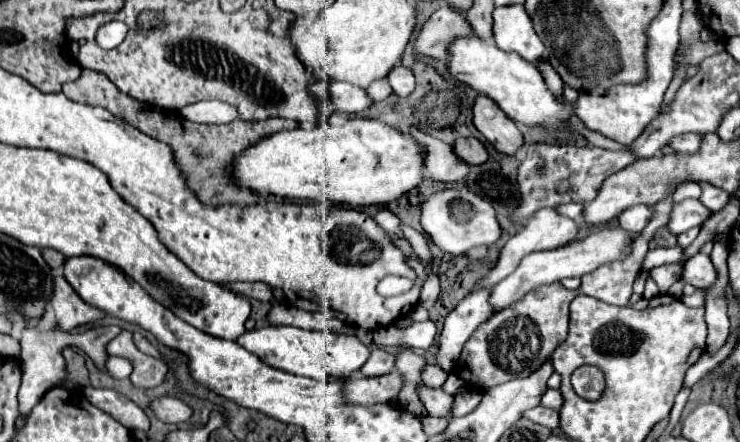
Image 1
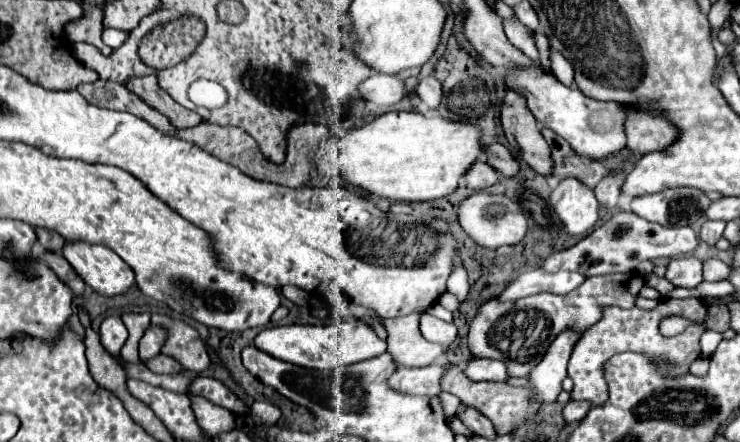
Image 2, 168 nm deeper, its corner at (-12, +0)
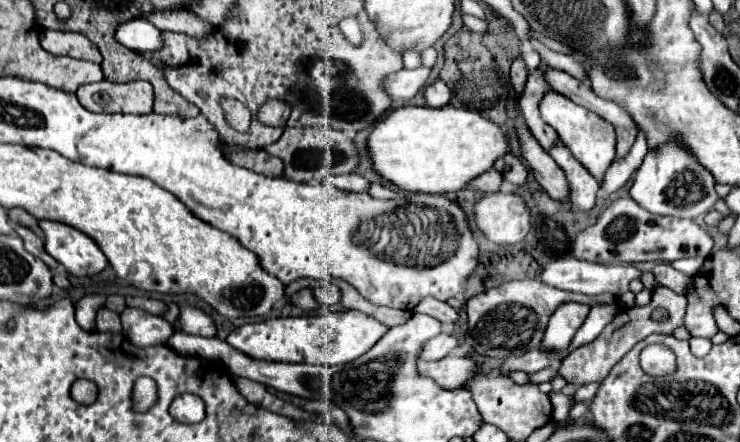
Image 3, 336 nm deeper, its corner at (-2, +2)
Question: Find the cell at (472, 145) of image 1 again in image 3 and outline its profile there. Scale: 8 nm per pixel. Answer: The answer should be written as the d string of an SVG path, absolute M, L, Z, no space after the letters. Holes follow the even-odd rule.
M508 153L506 157L500 157L494 165L500 173L504 173L504 179L514 183L514 185L526 185L526 179L528 179L528 169L522 165L522 161Z

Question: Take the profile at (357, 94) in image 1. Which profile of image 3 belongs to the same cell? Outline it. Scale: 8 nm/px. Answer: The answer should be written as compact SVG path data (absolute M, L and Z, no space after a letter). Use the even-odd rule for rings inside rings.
M418 67L418 69L402 69L398 73L392 73L384 81L384 89L394 97L394 99L412 99L418 91L422 91L428 85L432 69L430 67Z

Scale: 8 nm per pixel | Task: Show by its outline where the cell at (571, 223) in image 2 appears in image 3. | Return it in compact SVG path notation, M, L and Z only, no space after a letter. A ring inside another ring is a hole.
M560 139L550 147L550 155L568 177L572 207L578 207L580 211L590 211L594 207L596 193L600 187L598 181L588 173L588 169L570 153L570 149Z

